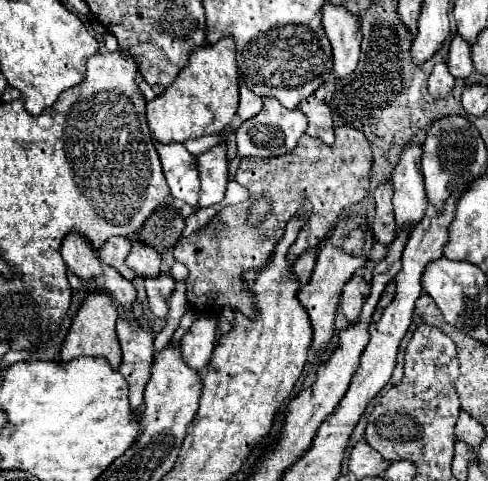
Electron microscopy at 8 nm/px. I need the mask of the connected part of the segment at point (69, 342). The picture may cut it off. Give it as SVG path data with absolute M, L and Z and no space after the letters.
M89 293L79 311L73 317L73 323L67 331L67 337L61 345L61 361L71 361L77 355L93 355L93 357L105 357L113 367L119 367L121 363L121 347L117 341L117 333L115 333L115 321L117 321L119 313L117 307L113 305L111 297L107 293Z

